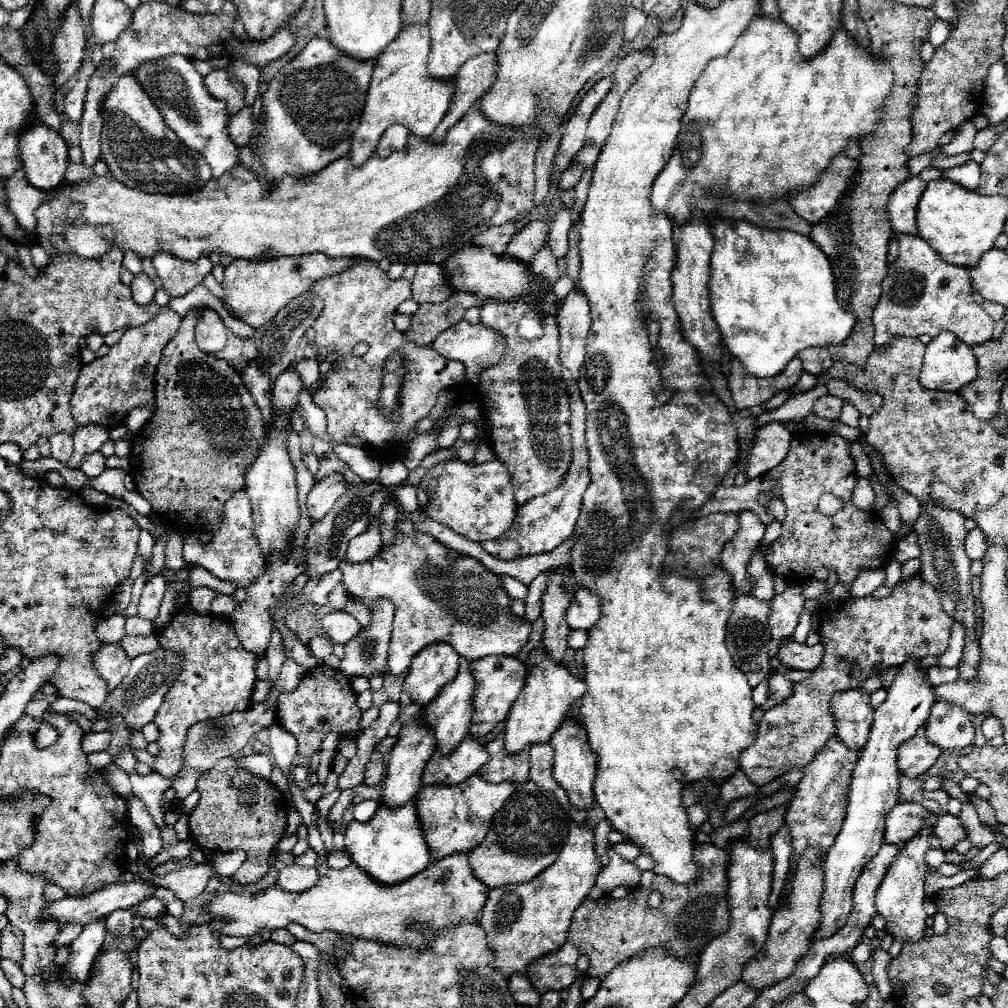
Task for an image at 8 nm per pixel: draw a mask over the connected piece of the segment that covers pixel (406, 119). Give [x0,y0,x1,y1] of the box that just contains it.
[349,26,455,166]

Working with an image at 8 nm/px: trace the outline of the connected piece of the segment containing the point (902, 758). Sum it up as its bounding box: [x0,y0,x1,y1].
[897,730,941,778]

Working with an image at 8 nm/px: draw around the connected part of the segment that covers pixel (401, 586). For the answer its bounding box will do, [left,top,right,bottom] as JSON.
[339,528,531,676]

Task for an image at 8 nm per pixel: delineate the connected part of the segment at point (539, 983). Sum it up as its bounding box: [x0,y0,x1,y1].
[529,844,729,994]

